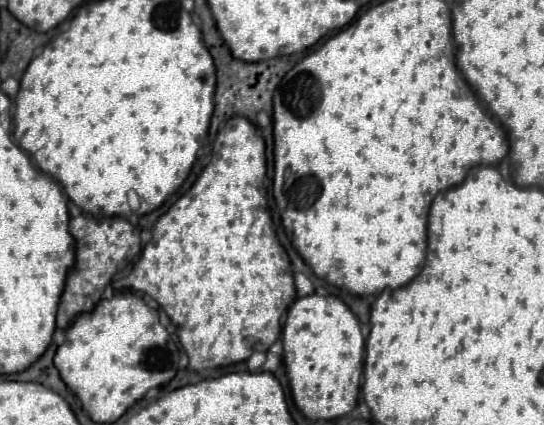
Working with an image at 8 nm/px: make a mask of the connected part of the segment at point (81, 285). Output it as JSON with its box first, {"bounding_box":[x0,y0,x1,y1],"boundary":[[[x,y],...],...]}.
{"bounding_box":[57,215,139,329],"boundary":[[[87,215],[73,217],[69,223],[69,231],[77,241],[77,263],[69,271],[65,293],[59,303],[57,313],[57,327],[67,329],[79,315],[91,313],[95,305],[103,299],[105,287],[111,283],[115,273],[119,269],[125,269],[127,263],[133,263],[133,259],[139,255],[139,227],[131,225],[123,217],[113,219],[93,219]]]}

